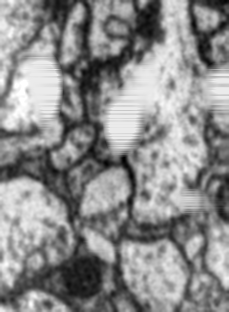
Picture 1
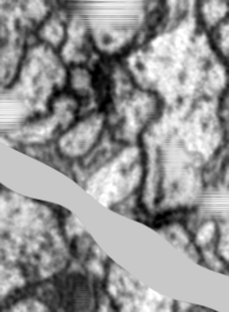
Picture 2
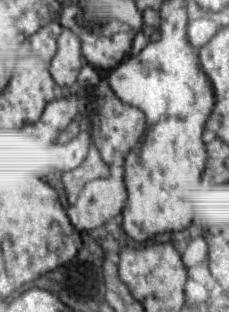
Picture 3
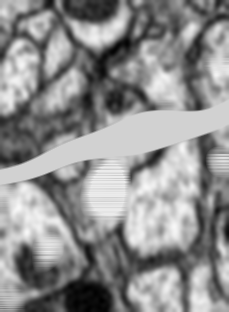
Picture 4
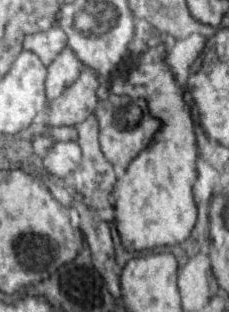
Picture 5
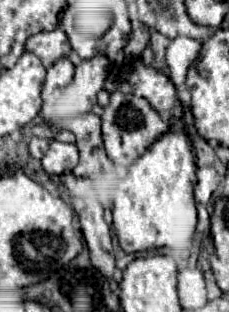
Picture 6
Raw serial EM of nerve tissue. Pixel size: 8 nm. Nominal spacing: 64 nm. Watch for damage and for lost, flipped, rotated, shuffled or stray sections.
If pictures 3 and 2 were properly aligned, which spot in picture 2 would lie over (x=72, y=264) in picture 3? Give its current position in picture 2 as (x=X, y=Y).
(x=63, y=276)

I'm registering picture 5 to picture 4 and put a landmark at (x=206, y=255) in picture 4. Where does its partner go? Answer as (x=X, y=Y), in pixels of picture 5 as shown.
(x=201, y=241)

